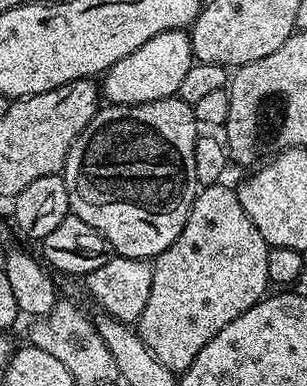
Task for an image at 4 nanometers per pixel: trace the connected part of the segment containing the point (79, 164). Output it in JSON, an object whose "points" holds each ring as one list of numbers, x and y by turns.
{"points":[[177,96,156,100,148,104,132,104,131,106,116,106,106,104,99,109,97,114,92,116,92,120,76,136,72,148,66,157,66,164,62,167,62,179,68,184,68,200,70,209,84,224,92,224,96,232,100,232,110,243,111,251,115,255,123,258,144,258,153,260,157,258,160,252,164,252,180,236,184,224,188,220,188,212,194,203,194,197,198,195,200,189,196,180,196,140,200,133,200,124,194,118,194,108,191,103,184,101]]}

